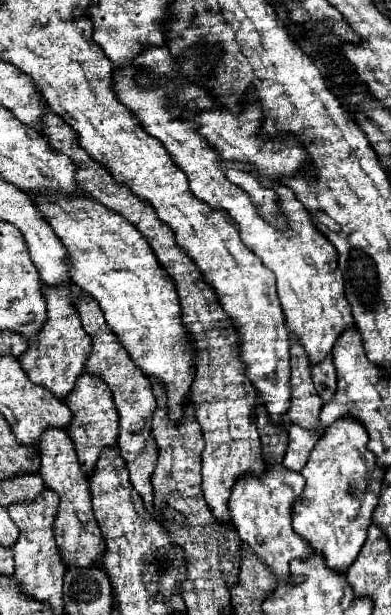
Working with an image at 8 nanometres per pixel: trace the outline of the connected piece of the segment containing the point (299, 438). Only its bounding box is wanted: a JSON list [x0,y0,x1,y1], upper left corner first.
[283,425,313,471]

